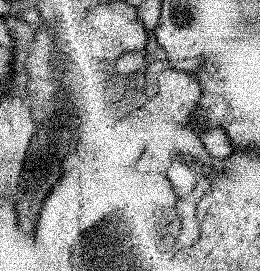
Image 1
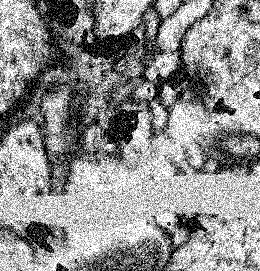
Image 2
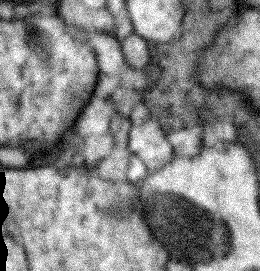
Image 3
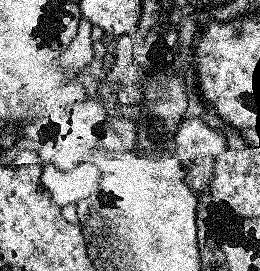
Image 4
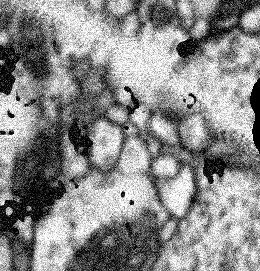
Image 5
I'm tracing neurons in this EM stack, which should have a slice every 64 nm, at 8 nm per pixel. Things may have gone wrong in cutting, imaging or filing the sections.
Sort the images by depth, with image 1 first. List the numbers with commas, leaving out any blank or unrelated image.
1, 5, 4, 2, 3

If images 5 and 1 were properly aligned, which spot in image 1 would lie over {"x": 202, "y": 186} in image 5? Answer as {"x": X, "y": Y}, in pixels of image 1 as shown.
{"x": 219, "y": 200}

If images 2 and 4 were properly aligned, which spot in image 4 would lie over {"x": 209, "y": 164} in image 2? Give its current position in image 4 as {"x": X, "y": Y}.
{"x": 45, "y": 173}

